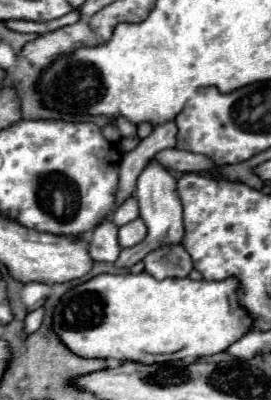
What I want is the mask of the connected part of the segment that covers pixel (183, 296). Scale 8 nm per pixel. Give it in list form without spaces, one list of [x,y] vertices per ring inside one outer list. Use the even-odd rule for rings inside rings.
[[[148,272],[140,274],[100,274],[84,284],[66,292],[54,310],[54,332],[78,356],[86,358],[116,358],[144,364],[167,363],[184,360],[191,364],[202,356],[224,352],[230,344],[240,340],[252,326],[252,316],[238,300],[240,284],[236,278],[226,280],[190,280],[190,278],[164,278],[156,280]]]

